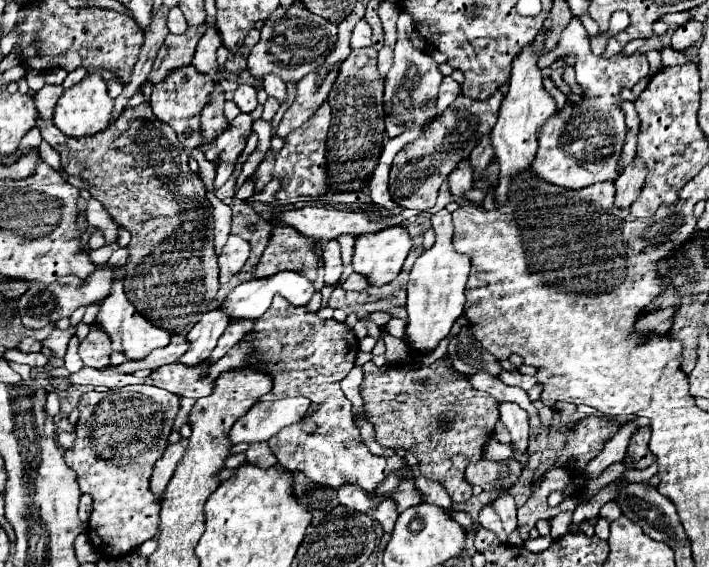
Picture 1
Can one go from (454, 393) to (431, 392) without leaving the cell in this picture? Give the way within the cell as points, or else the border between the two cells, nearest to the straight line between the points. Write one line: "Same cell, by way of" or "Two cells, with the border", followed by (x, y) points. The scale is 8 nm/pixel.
Same cell, by way of (444, 390)

